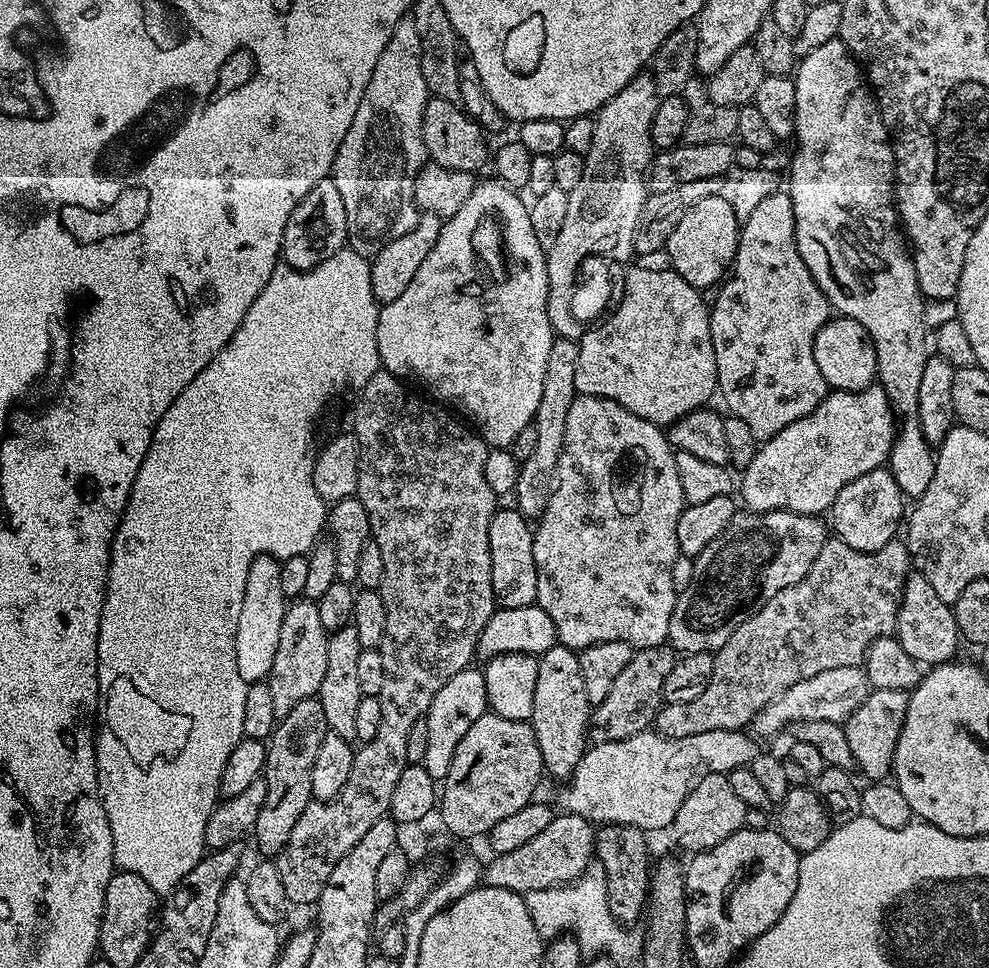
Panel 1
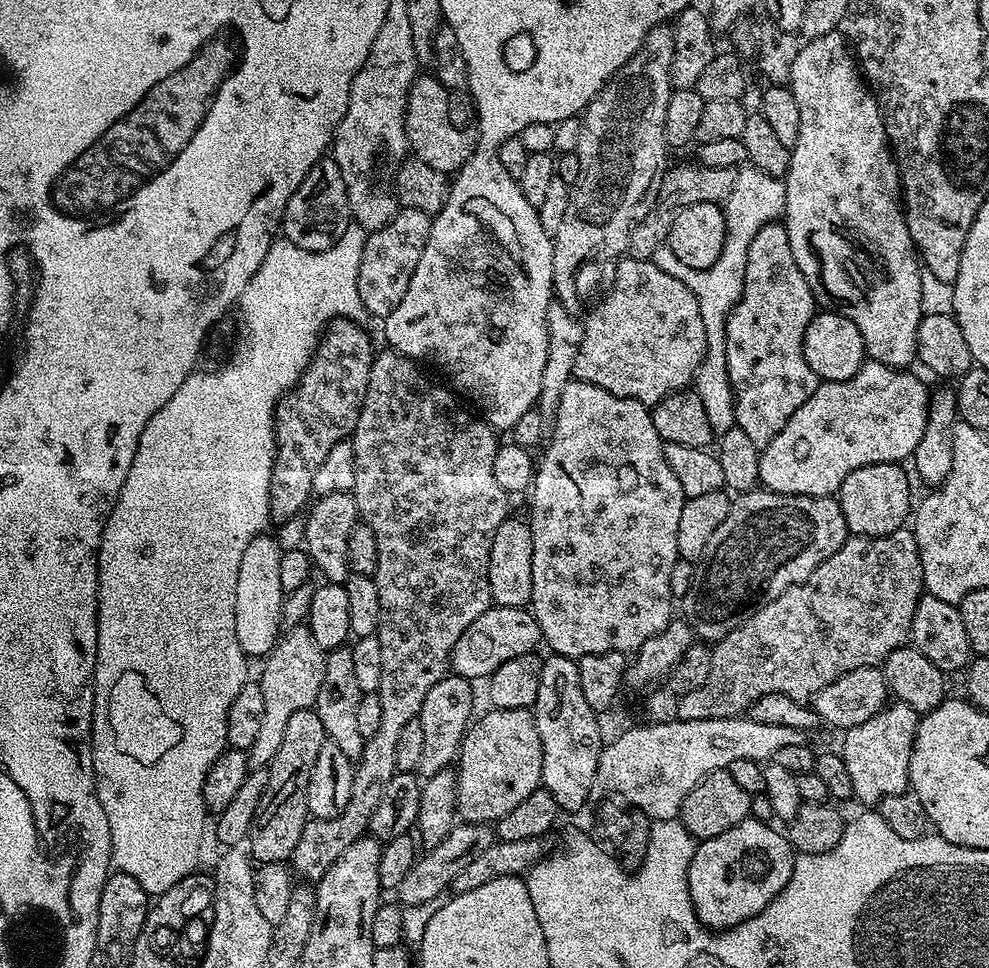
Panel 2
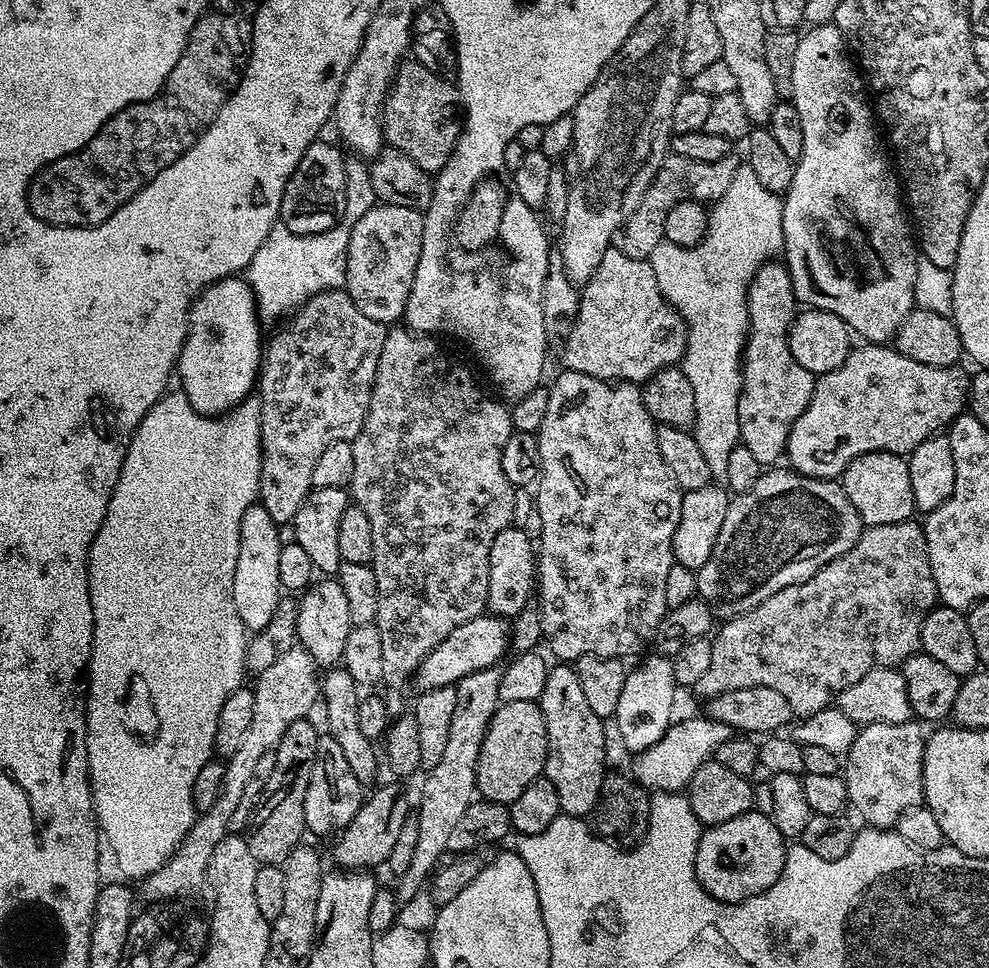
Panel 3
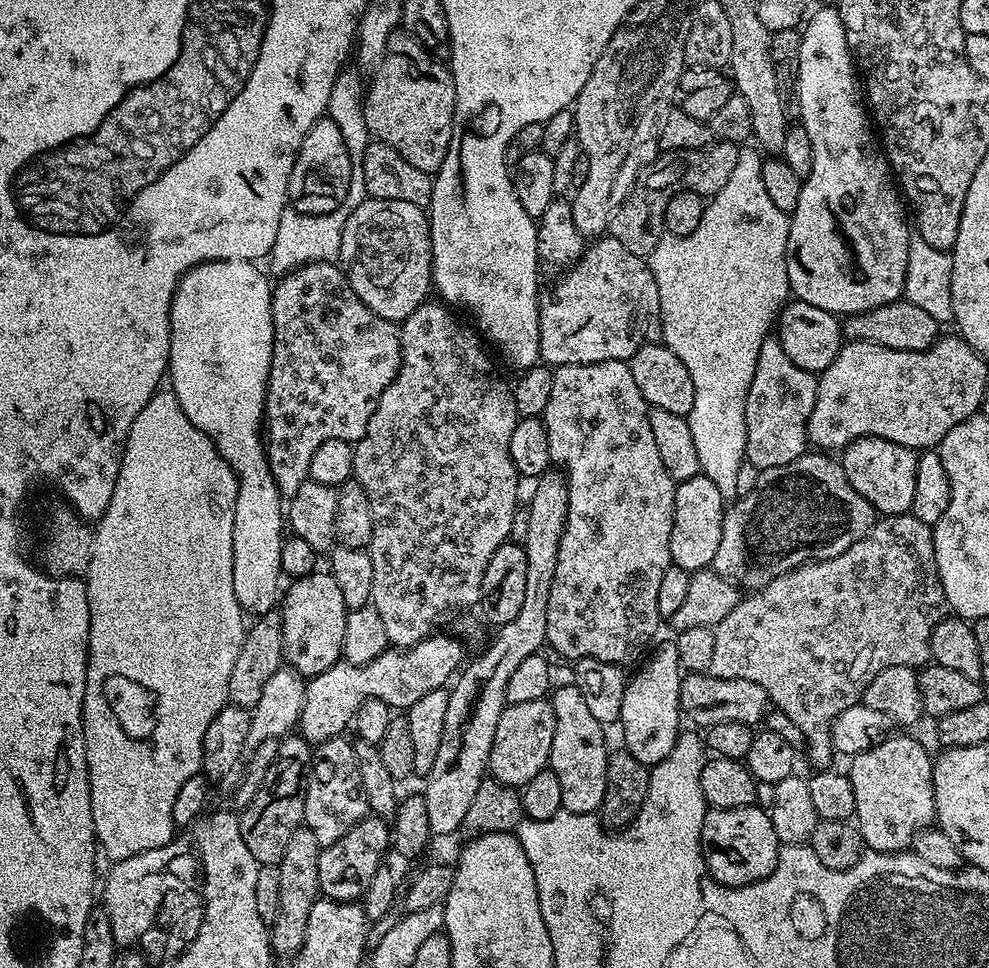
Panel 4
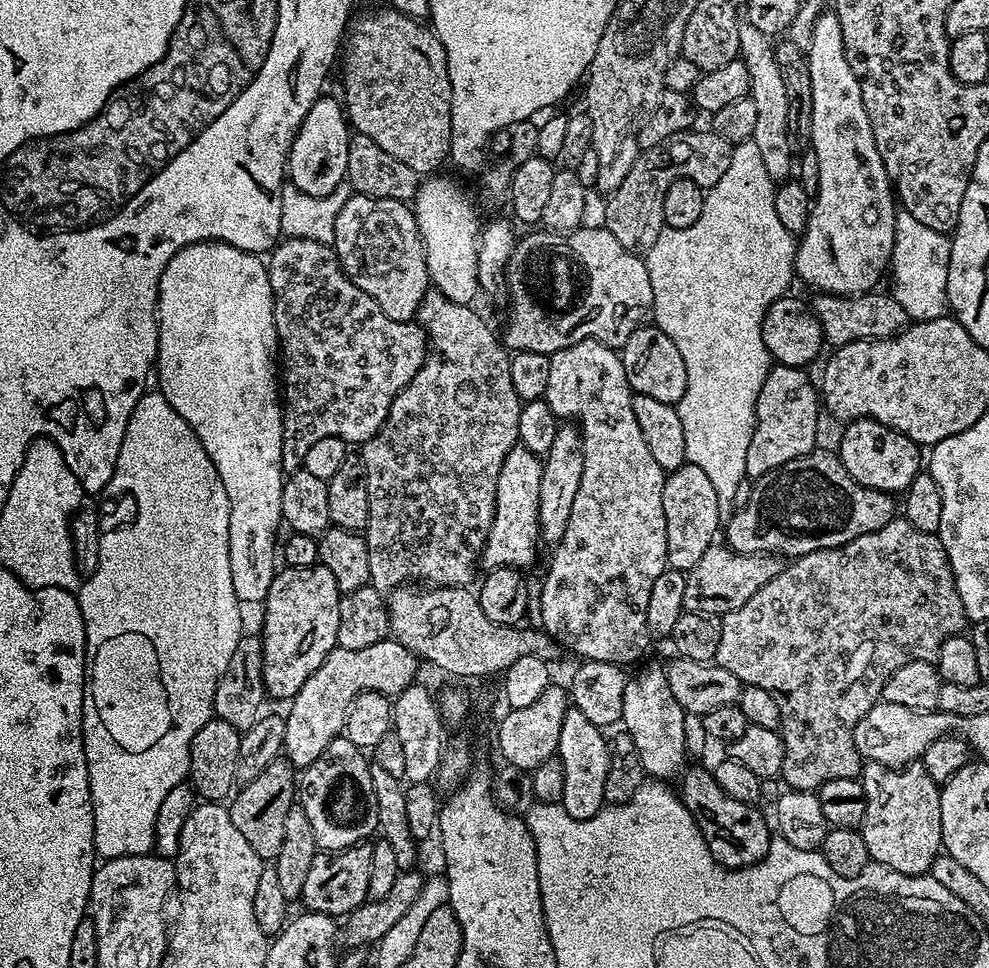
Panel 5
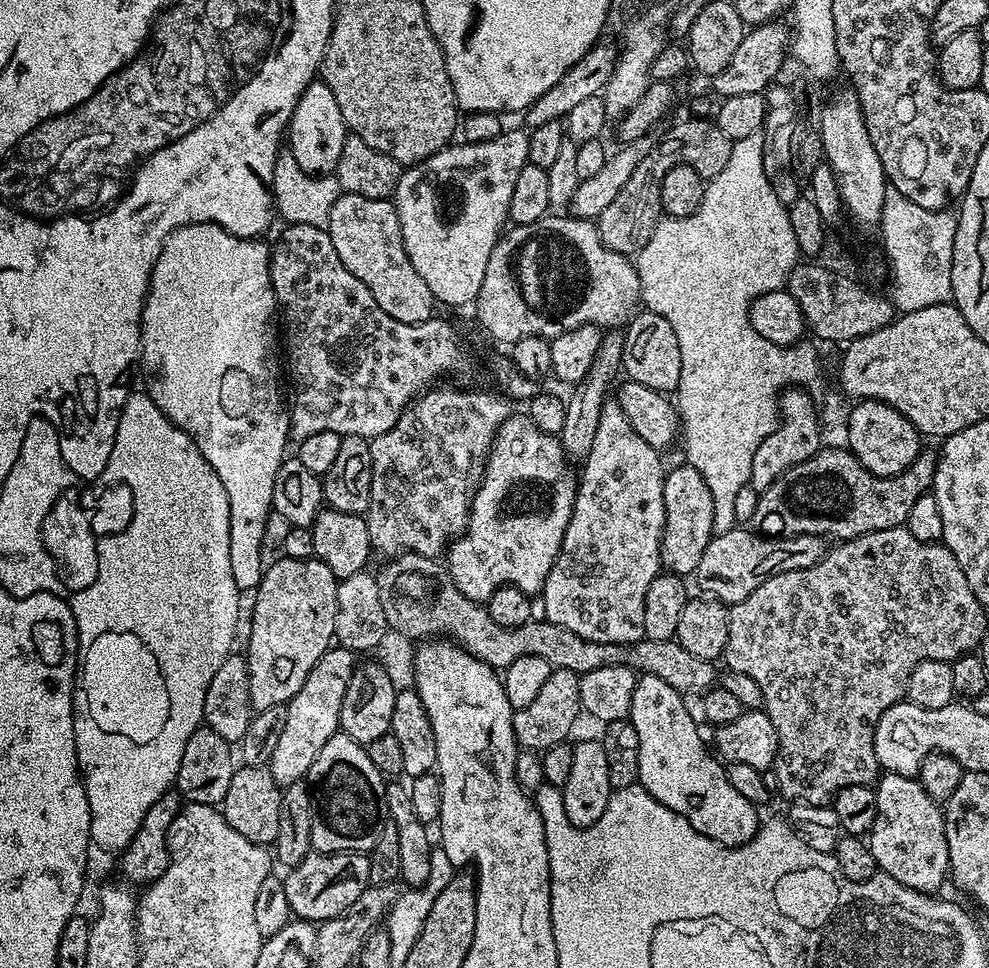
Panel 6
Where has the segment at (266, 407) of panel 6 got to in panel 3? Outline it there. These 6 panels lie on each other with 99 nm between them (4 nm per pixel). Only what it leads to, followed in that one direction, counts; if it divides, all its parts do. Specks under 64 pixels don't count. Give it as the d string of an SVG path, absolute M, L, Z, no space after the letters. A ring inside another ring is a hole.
M247 279L220 280L204 289L188 311L188 337L180 351L179 387L203 416L223 416L253 395L262 363L262 321ZM259 502L247 508L240 523L240 545L238 546L238 566L234 574L234 610L242 618L245 629L255 634L270 622L274 610L282 598L278 582L278 550L282 543L281 525L270 518Z

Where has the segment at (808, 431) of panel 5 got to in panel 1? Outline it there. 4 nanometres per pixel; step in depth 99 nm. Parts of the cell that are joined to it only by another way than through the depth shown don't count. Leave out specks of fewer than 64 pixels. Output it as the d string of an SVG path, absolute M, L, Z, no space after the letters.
M777 190L774 194L770 194L770 198L766 198L754 210L754 214L750 214L750 218L742 221L736 259L732 262L730 275L719 285L718 291L715 293L715 295L717 294L716 301L711 301L708 314L710 338L714 346L716 387L719 399L724 399L725 406L729 408L727 411L731 415L737 416L743 422L746 422L747 428L751 429L751 433L758 442L774 438L774 434L786 430L786 426L790 426L790 422L798 422L798 418L806 418L806 414L810 414L810 410L814 410L820 405L828 397L830 391L826 378L822 378L822 373L818 371L818 362L814 362L814 338L816 337L816 332L822 330L822 326L830 319L830 305L826 294L822 294L818 282L814 282L810 270L806 270L806 262L802 262L802 254L798 254L796 227L794 226L795 209L791 198L788 197L787 191Z

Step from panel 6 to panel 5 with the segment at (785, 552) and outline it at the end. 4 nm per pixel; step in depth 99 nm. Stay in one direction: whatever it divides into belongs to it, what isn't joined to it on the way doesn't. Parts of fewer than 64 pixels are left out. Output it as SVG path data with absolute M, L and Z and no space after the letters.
M723 543L711 544L706 554L702 554L698 566L694 566L686 574L684 611L723 617L726 612L738 610L738 606L745 604L758 590L762 590L762 586L766 586L770 578L777 576L784 565L785 561L775 554L747 556L745 552L736 552Z

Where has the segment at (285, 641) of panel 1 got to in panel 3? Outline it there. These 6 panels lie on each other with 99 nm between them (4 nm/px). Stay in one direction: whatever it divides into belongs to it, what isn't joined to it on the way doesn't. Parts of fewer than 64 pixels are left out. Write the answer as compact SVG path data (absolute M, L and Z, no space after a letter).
M299 646L286 650L278 658L278 662L266 666L255 677L254 683L254 718L246 734L242 734L242 742L234 754L227 757L224 765L224 778L222 790L214 800L210 810L199 813L188 837L180 844L176 855L169 858L153 876L143 881L144 892L152 900L172 900L175 896L196 896L200 887L208 880L207 868L211 866L213 857L216 856L218 842L222 842L229 835L228 823L238 807L238 801L254 775L254 769L262 754L273 751L276 743L286 734L293 722L305 719L312 707L317 707L322 696L322 668L316 659Z

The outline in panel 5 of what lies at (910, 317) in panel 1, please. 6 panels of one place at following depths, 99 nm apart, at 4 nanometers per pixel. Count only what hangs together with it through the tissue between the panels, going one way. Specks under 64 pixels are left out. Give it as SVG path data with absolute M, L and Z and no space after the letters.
M824 10L820 17L817 18L816 25L813 27L813 38L811 44L806 49L808 65L810 66L810 94L812 95L812 142L810 151L815 154L818 162L818 187L814 193L812 202L812 213L808 215L808 225L803 234L798 237L796 245L796 263L794 272L797 277L800 276L815 291L820 294L830 296L861 296L864 292L873 291L876 284L889 271L892 263L892 251L894 250L895 240L895 218L898 211L898 200L894 195L892 180L886 174L886 166L882 166L882 154L878 154L878 146L874 142L874 130L870 126L870 118L864 109L862 102L862 86L850 70L850 62L846 62L846 50L842 42L842 26L838 26L838 18L835 11Z

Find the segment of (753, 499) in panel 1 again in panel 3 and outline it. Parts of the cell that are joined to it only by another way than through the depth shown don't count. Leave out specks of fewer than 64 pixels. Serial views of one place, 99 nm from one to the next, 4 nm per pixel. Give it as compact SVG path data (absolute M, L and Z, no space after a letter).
M864 342L853 347L838 370L816 377L814 394L790 430L787 463L792 471L804 476L830 480L840 477L854 458L867 452L893 452L907 457L926 438L943 433L965 411L970 376L962 369L922 366L922 362L906 358L892 346Z

